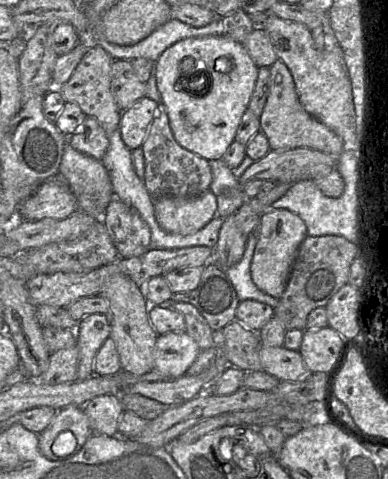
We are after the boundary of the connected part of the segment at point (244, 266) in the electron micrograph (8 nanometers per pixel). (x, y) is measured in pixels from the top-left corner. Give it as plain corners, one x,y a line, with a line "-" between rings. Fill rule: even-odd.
259,223
247,237
247,243
241,260
235,265
224,270
233,285
239,301
255,300
268,304
273,309
277,307
278,300
263,291
261,291
253,282
251,277
251,261
254,255
255,247
259,239

